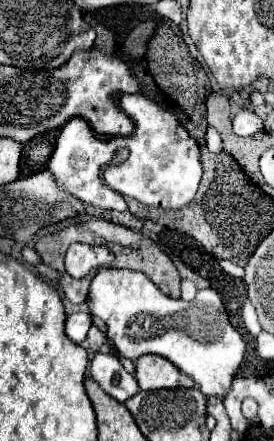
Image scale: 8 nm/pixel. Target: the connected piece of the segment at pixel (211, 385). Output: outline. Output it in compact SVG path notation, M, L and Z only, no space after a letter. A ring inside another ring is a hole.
M100 269L90 283L86 305L92 317L100 317L106 323L108 337L120 355L132 361L146 353L164 355L180 371L190 375L206 395L224 397L244 361L246 343L230 325L224 303L214 289L200 289L194 301L172 299L144 273Z

